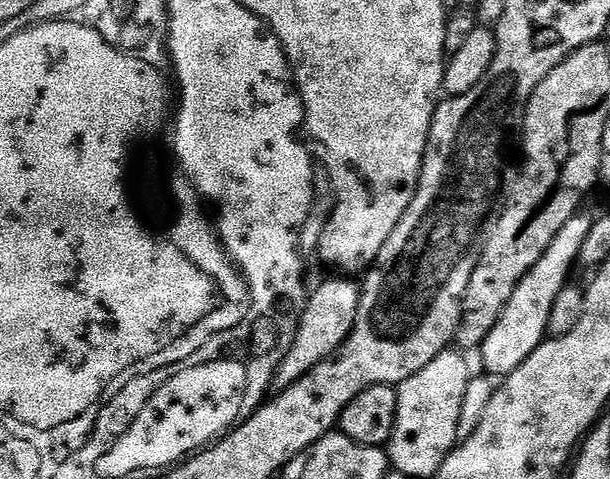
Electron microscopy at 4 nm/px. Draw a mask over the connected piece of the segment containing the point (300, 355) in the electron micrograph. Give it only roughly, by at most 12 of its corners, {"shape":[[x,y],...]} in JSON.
{"shape":[[327,280],[303,305],[275,372],[289,387],[351,333],[361,288]]}

